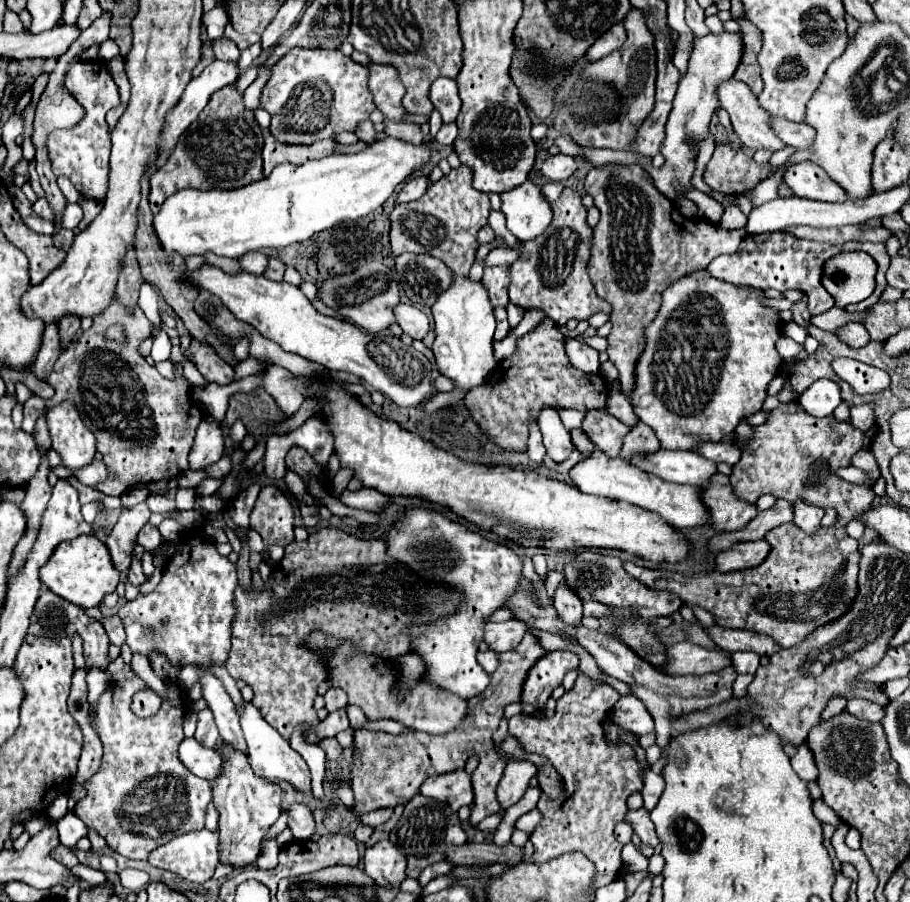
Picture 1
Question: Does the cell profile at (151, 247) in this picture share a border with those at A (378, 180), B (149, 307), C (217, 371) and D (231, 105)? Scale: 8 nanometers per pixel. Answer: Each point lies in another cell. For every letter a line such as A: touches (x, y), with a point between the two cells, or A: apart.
A: touches (167, 253)
B: touches (152, 286)
C: touches (214, 350)
D: touches (148, 198)

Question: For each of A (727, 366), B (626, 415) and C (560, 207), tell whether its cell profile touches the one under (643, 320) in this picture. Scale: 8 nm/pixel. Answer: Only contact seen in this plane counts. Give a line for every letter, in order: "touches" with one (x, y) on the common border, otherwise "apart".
A: touches (652, 322)
B: touches (624, 395)
C: touches (589, 276)

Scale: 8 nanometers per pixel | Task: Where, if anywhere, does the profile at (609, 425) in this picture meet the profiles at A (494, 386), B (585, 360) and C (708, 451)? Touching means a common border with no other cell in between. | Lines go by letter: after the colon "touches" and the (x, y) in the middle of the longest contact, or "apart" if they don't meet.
A: touches (595, 408)
B: apart
C: apart

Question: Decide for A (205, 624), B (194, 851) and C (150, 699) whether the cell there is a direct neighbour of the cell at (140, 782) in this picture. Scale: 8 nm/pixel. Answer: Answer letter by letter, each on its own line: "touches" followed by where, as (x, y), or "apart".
A: touches (164, 656)
B: touches (172, 839)
C: touches (136, 714)

